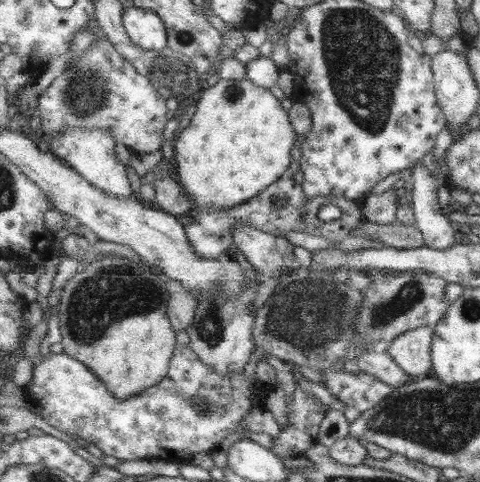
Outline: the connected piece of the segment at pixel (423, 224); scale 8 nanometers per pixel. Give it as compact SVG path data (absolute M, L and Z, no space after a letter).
M417 161L411 167L413 186L410 203L413 211L413 226L421 233L423 246L446 250L457 243L458 235L454 224L440 213L437 202L437 187L440 182L428 174L428 170Z

